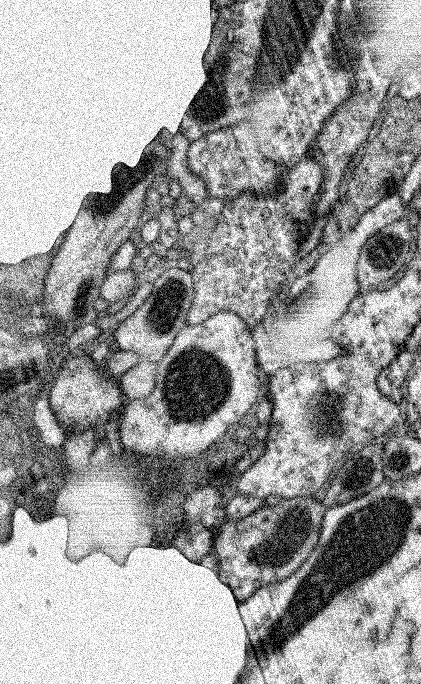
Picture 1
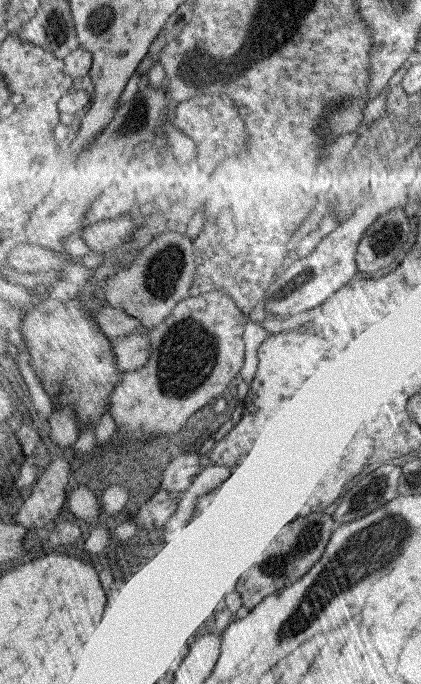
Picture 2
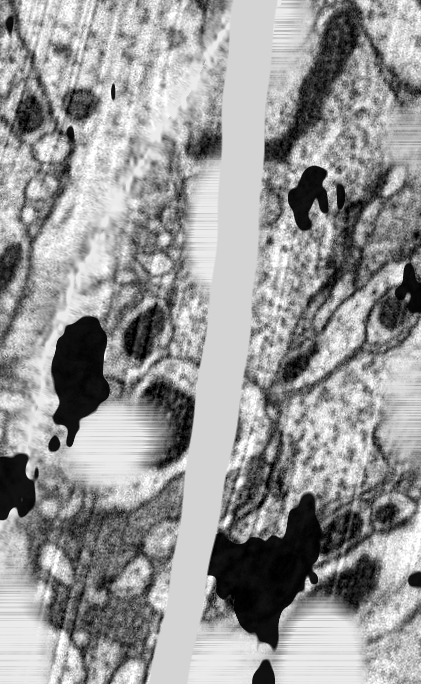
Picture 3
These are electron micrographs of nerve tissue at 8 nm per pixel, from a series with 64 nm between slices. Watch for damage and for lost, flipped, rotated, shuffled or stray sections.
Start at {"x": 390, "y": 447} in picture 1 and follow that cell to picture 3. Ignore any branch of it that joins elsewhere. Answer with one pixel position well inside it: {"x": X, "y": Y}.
{"x": 393, "y": 509}

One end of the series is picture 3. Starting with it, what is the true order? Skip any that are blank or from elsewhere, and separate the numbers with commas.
3, 2, 1

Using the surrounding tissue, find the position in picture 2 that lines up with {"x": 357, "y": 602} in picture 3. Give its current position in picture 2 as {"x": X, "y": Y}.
{"x": 378, "y": 560}

